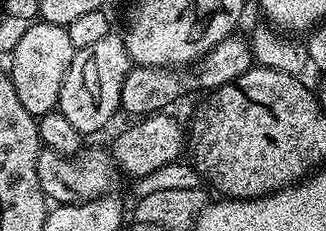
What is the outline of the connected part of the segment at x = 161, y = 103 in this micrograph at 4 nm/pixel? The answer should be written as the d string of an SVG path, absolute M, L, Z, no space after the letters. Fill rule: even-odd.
M240 33L227 35L214 49L210 49L201 59L187 66L176 67L142 67L133 66L128 72L126 81L122 85L120 106L123 114L147 117L171 108L170 105L179 95L187 91L204 91L211 93L216 88L234 83L242 73L246 73L254 66L254 47L248 39L244 40Z

